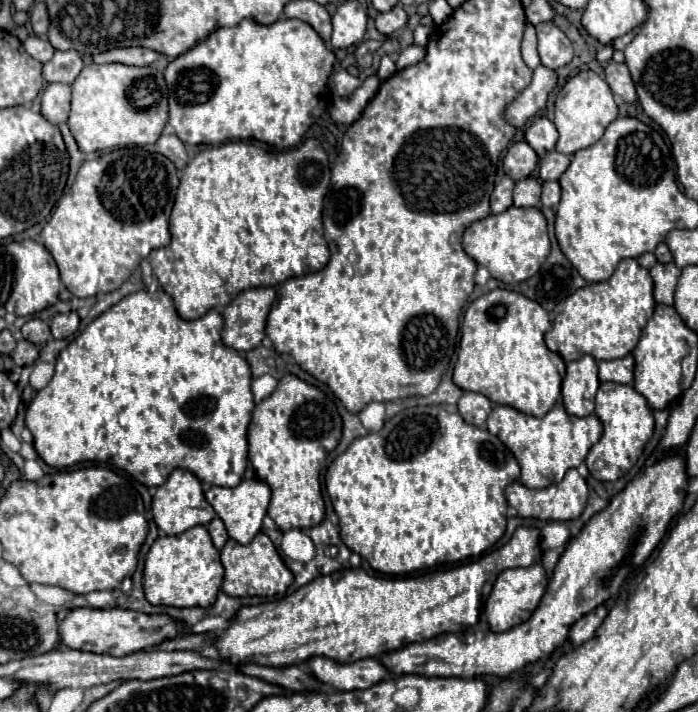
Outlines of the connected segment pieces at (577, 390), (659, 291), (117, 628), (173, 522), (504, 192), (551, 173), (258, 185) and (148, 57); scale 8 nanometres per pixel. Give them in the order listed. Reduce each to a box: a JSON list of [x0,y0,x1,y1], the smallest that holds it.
[[562,356,600,416],[650,264,680,304],[58,608,178,656],[152,470,216,534],[490,176,514,214],[540,150,570,180],[148,138,330,320],[92,48,160,66]]

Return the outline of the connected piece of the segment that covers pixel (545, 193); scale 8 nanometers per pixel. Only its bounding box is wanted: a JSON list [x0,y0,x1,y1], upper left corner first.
[542,182,560,208]

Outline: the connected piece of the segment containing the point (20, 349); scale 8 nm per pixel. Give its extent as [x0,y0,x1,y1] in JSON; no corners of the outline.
[12,340,38,366]

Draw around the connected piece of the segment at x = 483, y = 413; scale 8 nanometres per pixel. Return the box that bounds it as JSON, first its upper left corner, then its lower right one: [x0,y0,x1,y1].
[458,392,492,428]

